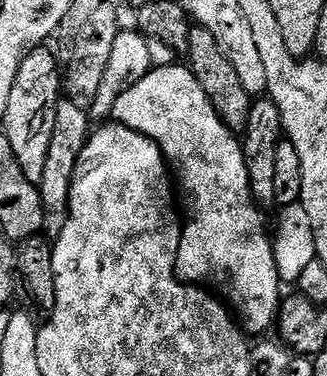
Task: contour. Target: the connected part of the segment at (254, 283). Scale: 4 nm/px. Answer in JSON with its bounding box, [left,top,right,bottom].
[112,67,283,337]

